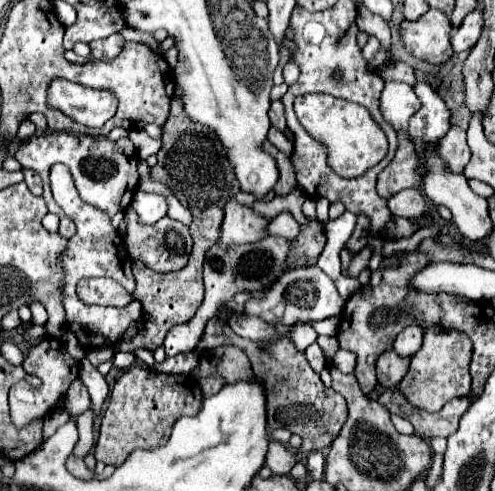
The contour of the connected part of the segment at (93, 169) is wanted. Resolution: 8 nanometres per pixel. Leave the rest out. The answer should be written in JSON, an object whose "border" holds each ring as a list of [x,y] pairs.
{"border":[[[48,133],[48,135],[34,135],[32,139],[20,143],[16,151],[16,159],[22,163],[22,167],[34,169],[42,177],[42,187],[44,187],[44,201],[52,213],[60,217],[60,229],[58,233],[66,239],[74,235],[74,223],[64,215],[64,211],[54,203],[50,185],[48,185],[48,171],[54,163],[64,163],[74,181],[76,187],[80,189],[80,195],[86,203],[94,203],[96,209],[102,209],[108,217],[114,217],[118,211],[126,211],[130,205],[136,187],[138,187],[138,153],[134,145],[130,145],[128,139],[118,139],[118,141],[108,141],[106,137],[74,137],[70,133]]]}

